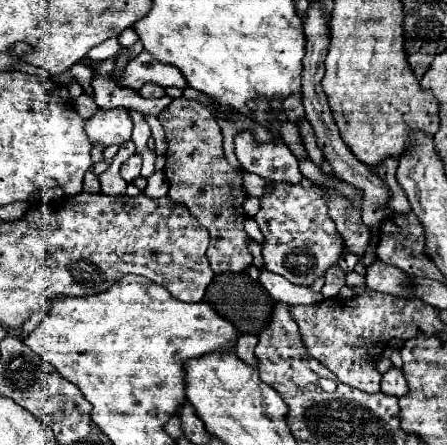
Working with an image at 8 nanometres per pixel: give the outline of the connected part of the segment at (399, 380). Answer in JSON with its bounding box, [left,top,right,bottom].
[381,367,407,397]

